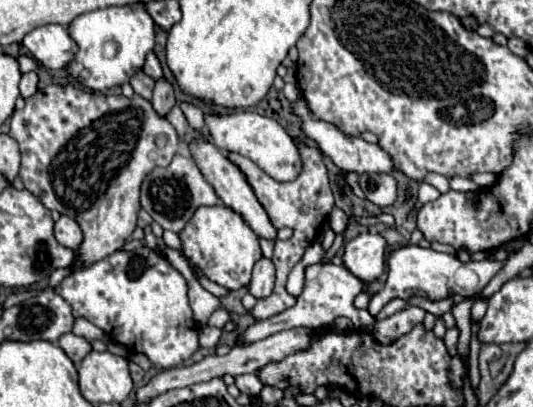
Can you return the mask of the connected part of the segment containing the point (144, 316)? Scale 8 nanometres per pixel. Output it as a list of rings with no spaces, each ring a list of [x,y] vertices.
[[[142,246],[132,252],[118,250],[112,256],[106,256],[86,268],[80,268],[72,276],[64,278],[54,290],[72,306],[72,314],[76,318],[82,316],[90,320],[116,342],[146,354],[158,370],[174,368],[198,350],[198,328],[188,304],[188,284],[184,276],[174,270],[160,252],[154,252],[148,246]]]

